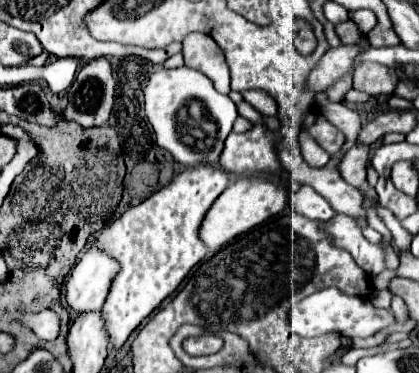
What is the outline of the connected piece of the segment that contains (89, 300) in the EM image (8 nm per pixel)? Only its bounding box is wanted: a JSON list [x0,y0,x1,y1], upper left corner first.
[65,246,121,314]

